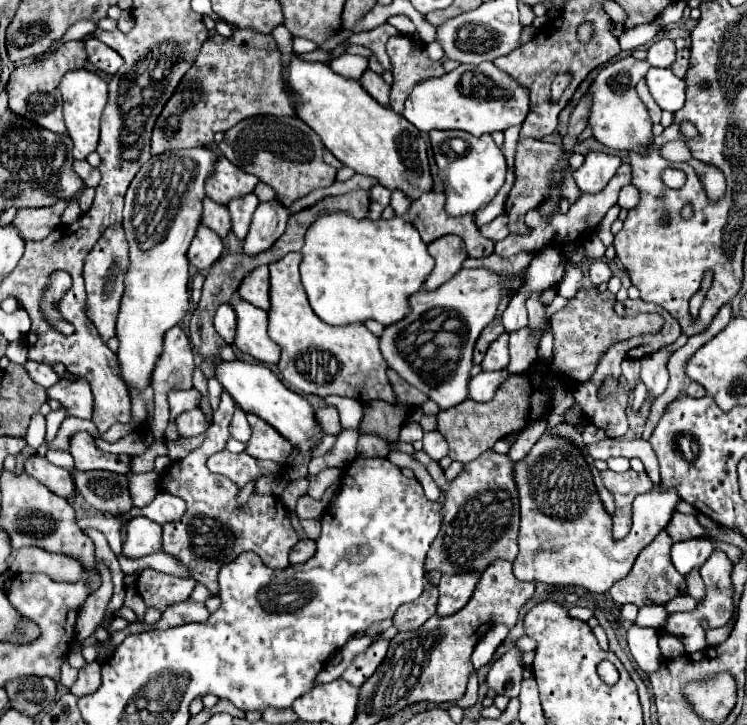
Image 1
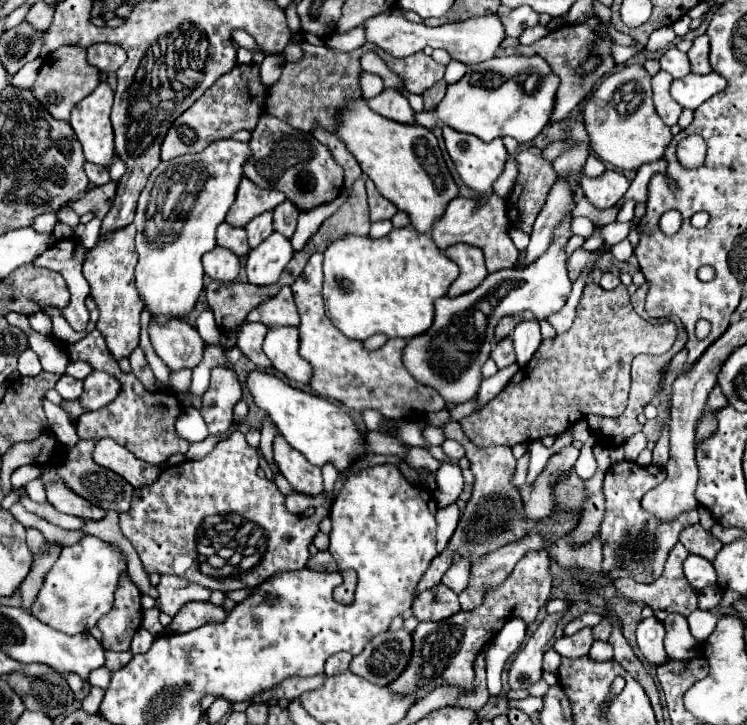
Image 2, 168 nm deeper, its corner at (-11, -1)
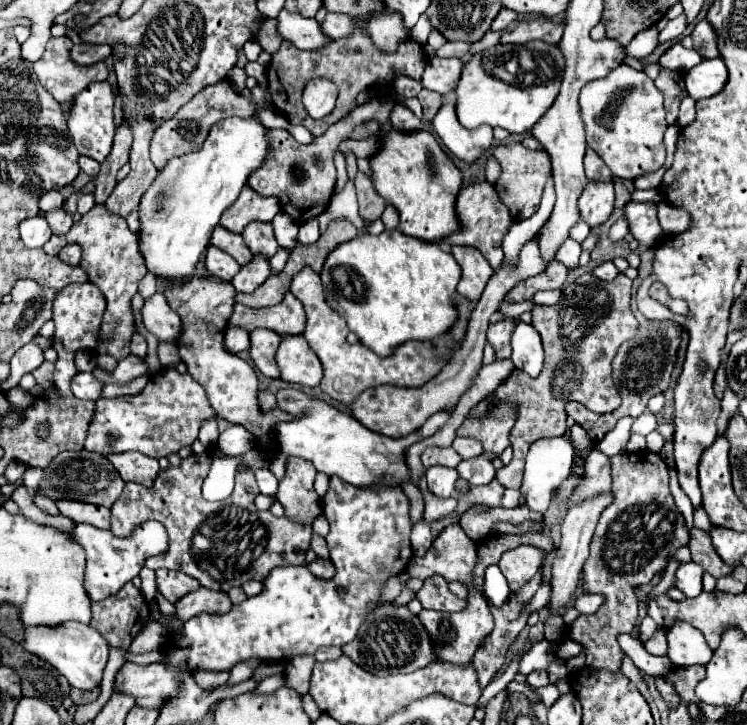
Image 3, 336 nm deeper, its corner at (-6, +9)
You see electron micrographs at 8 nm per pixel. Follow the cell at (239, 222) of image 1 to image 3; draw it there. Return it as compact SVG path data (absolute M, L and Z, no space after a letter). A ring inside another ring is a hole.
M268 222L248 224L242 236L244 236L244 242L254 256L272 258L278 250L278 244L276 244L276 238L272 232L272 224L268 224Z

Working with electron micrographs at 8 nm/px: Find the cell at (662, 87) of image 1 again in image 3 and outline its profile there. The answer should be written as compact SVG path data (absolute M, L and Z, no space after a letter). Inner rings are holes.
M720 56L714 60L704 60L686 72L686 90L694 100L710 98L724 90L726 78L728 70Z

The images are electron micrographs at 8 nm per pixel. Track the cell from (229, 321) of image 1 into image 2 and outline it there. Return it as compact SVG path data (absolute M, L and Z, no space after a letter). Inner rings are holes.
M243 322L239 326L239 332L237 332L237 346L239 350L253 362L257 364L261 370L269 370L271 368L271 362L269 358L263 354L261 350L261 342L265 338L265 332L267 332L267 326L265 324L249 324L249 322Z

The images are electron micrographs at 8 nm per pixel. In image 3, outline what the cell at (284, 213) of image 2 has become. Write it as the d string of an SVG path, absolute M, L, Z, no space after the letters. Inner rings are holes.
M278 214L272 222L274 226L274 234L276 234L276 240L278 240L278 246L292 252L294 246L296 246L296 236L298 236L298 226L294 226L294 222L290 220L290 216L284 216L284 214Z

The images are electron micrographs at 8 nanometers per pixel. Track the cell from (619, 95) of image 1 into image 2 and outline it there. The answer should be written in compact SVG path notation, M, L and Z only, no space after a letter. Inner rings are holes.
M631 64L605 76L591 94L583 118L593 150L601 160L613 164L617 170L637 170L645 162L661 160L665 146L673 138L669 126L663 124L653 106L651 74L641 64Z

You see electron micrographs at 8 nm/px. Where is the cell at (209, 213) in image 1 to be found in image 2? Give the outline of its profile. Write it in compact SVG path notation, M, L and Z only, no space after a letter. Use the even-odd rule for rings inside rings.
M227 222L217 228L217 244L233 250L237 256L247 256L247 252L251 250L247 244L245 228L231 228Z

